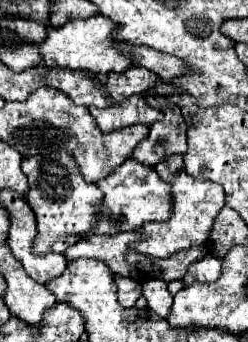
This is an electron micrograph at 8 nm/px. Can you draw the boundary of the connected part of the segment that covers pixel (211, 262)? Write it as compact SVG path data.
M207 255L205 259L191 263L185 277L183 277L183 287L189 287L193 281L213 283L221 275L221 263L223 261L213 255Z

